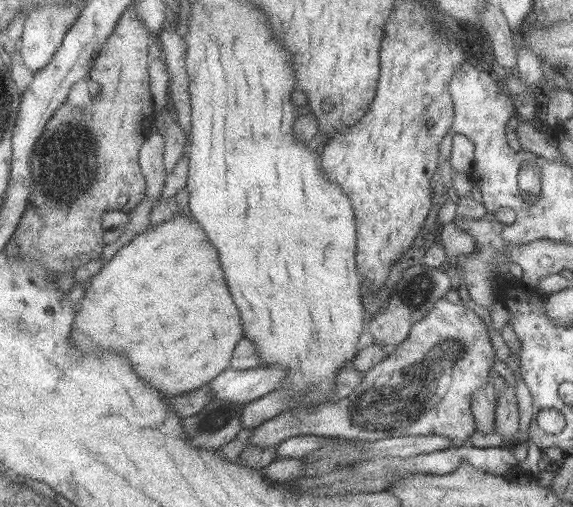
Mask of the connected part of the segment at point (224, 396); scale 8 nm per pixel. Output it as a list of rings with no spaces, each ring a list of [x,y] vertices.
[[[231,367],[210,383],[215,401],[246,405],[284,387],[288,371],[282,367],[241,370]]]

